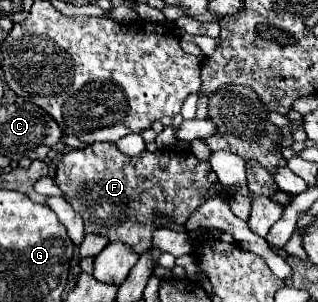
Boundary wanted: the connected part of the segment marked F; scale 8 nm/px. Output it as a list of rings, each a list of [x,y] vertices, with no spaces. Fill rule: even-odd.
[[[92,143],[84,149],[64,153],[56,163],[54,175],[54,183],[62,189],[66,201],[82,217],[84,235],[94,233],[106,237],[110,243],[126,243],[138,255],[152,247],[152,233],[158,227],[156,219],[160,215],[170,217],[176,225],[184,225],[216,191],[216,181],[209,161],[198,161],[190,152],[145,150],[141,155],[129,157],[120,153],[114,143]],[[142,177],[144,181],[160,177],[160,181],[142,185]]]

